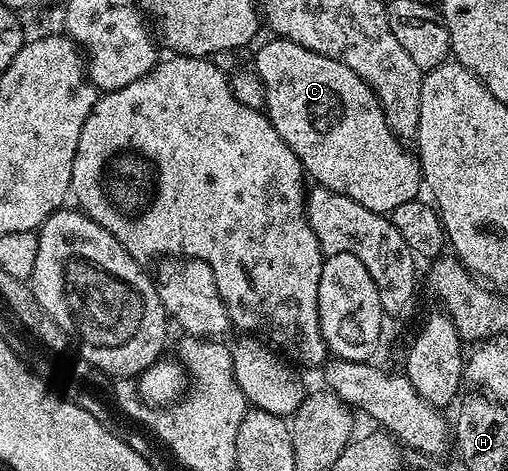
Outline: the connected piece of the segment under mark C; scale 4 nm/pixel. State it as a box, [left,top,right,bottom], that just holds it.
[252,38,424,214]

